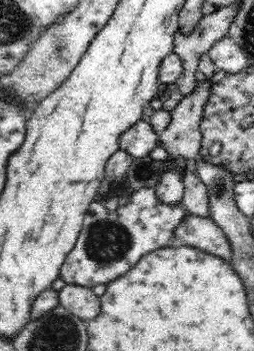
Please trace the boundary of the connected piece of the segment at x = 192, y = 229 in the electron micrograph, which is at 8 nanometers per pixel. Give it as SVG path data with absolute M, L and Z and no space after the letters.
M187 213L175 228L176 242L229 261L232 249L224 231L210 217Z

